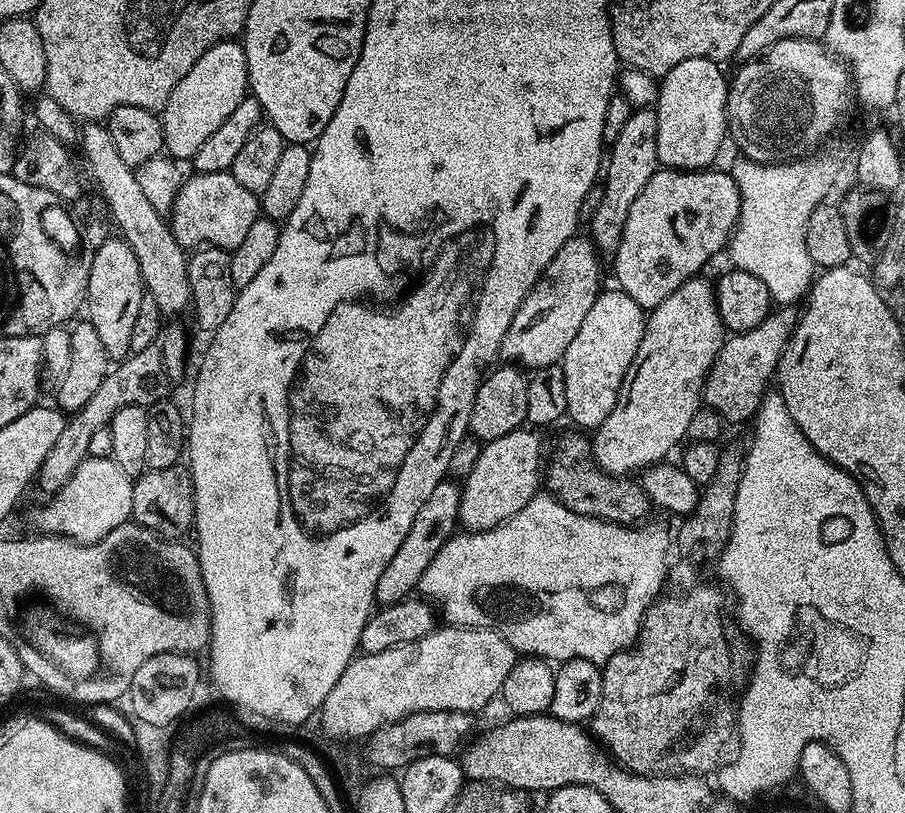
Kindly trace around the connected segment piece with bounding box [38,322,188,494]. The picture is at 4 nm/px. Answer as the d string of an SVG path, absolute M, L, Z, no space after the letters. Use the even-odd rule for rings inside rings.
M168 322L160 329L160 333L146 350L132 352L127 358L119 361L104 377L102 386L94 390L94 395L86 406L82 406L77 412L71 413L64 421L64 429L58 442L54 442L52 449L46 454L46 458L40 467L38 484L54 494L68 479L78 470L78 466L87 460L90 450L90 437L94 430L108 427L108 423L118 414L122 406L145 406L167 400L173 395L172 391L180 384L184 376L184 363L188 360L188 336L180 322Z

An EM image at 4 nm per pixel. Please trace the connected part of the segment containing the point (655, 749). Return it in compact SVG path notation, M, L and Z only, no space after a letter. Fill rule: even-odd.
M680 560L671 565L666 577L666 591L653 600L652 605L644 612L644 621L640 624L640 636L631 650L625 650L614 654L602 666L604 677L602 678L602 702L598 702L598 710L592 715L590 731L597 741L606 749L609 757L615 760L621 768L627 768L629 772L637 772L640 776L653 774L708 774L715 773L724 767L733 755L738 744L736 731L736 713L738 701L750 680L750 669L754 663L754 648L744 629L734 619L733 609L730 607L730 596L723 587L715 588L707 584L696 573L696 568L686 561Z

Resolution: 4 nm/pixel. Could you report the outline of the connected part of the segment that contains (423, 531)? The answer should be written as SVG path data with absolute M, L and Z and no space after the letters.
M445 478L438 486L434 486L434 494L422 502L422 510L418 510L418 515L410 525L410 534L402 538L402 546L398 546L394 558L386 562L382 578L378 578L377 605L397 604L400 600L409 599L419 589L422 574L426 574L426 566L434 562L442 546L457 531L460 522L460 489L461 485L455 479Z

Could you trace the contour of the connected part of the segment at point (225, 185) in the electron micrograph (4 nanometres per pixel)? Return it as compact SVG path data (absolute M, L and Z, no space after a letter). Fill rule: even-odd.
M231 171L214 174L196 172L189 175L178 190L178 198L174 198L170 213L170 223L174 238L185 250L205 246L231 250L245 240L250 226L254 226L254 222L261 219L261 216L261 201L257 193L241 186Z

